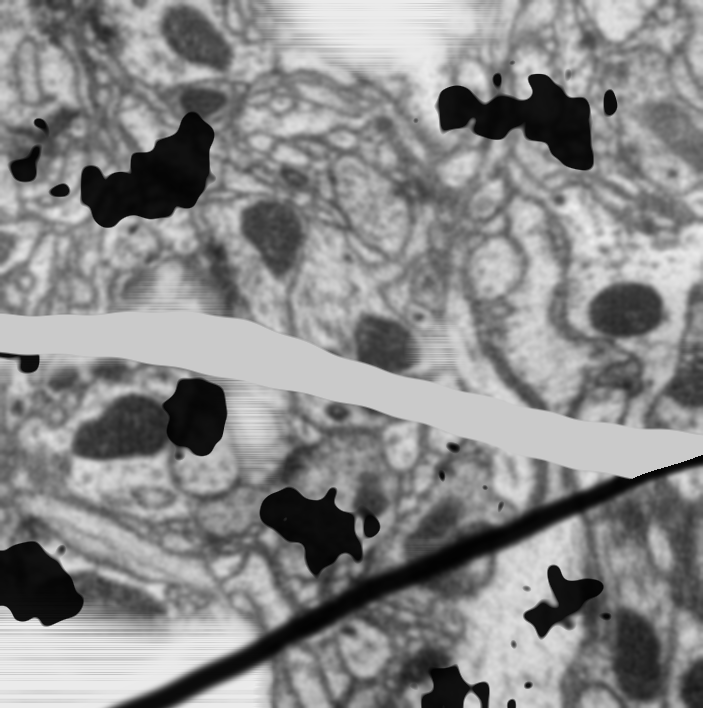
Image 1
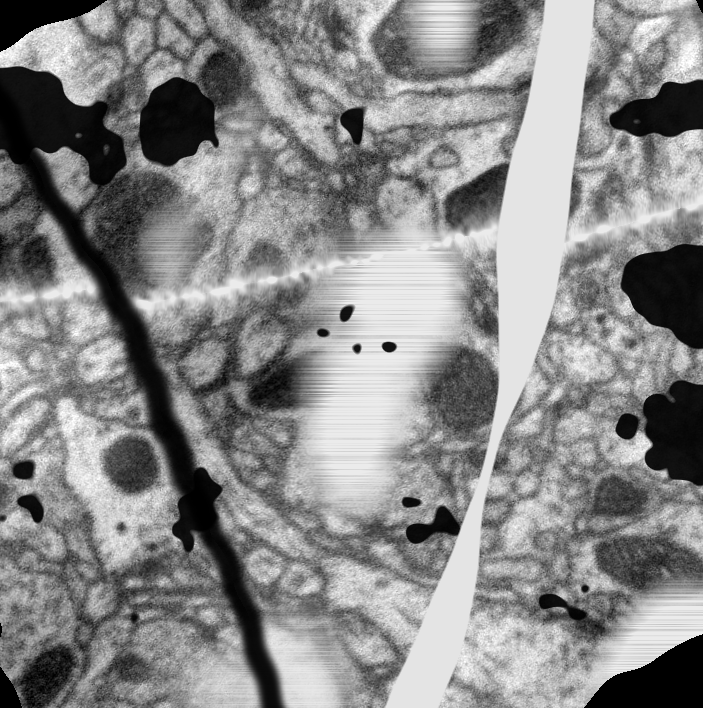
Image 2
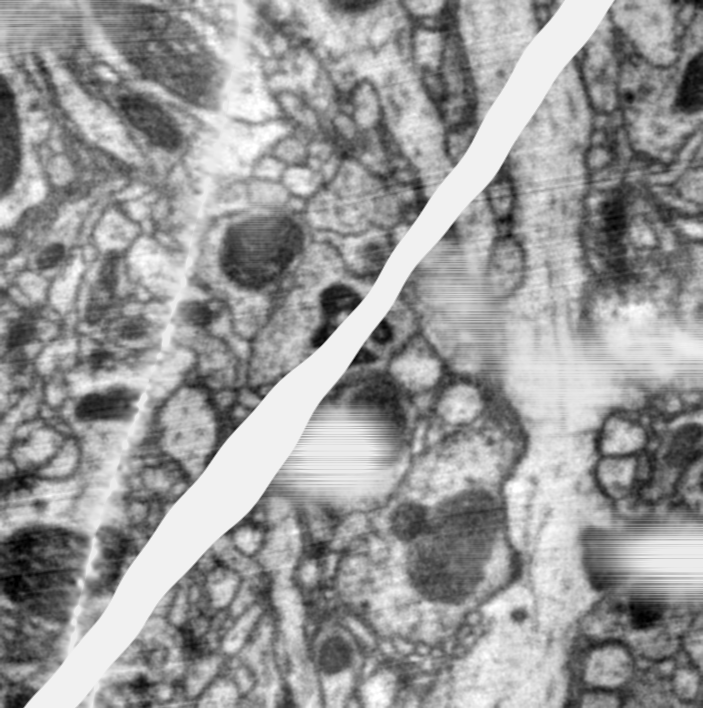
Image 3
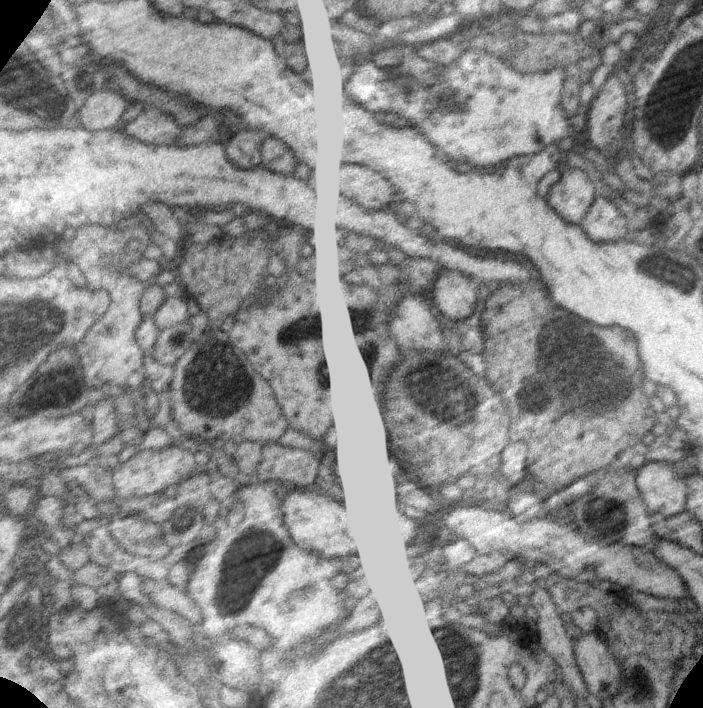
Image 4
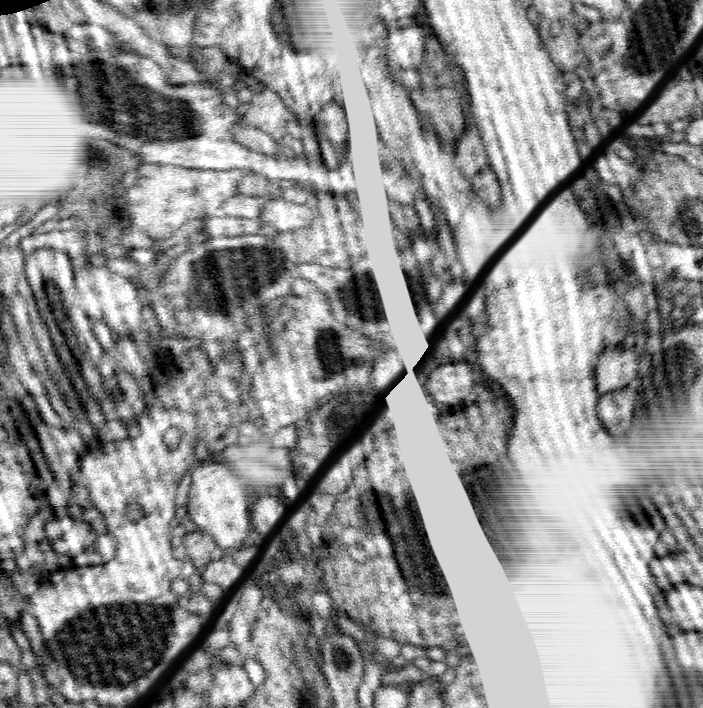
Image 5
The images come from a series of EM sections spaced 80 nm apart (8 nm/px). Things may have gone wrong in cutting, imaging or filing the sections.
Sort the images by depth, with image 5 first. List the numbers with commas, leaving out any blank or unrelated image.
5, 3, 4, 2, 1

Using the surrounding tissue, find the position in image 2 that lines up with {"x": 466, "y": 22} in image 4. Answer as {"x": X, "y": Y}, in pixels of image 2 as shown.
{"x": 110, "y": 591}

